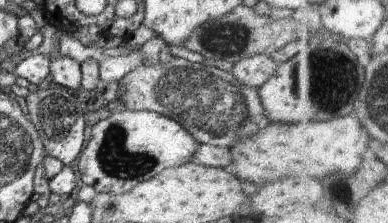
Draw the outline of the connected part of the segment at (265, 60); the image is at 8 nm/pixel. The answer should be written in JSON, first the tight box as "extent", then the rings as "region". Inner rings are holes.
{"extent":[231,54,278,89],"region":[[[265,54],[253,55],[235,63],[231,73],[239,83],[258,89],[275,72],[277,65],[278,58]]]}

